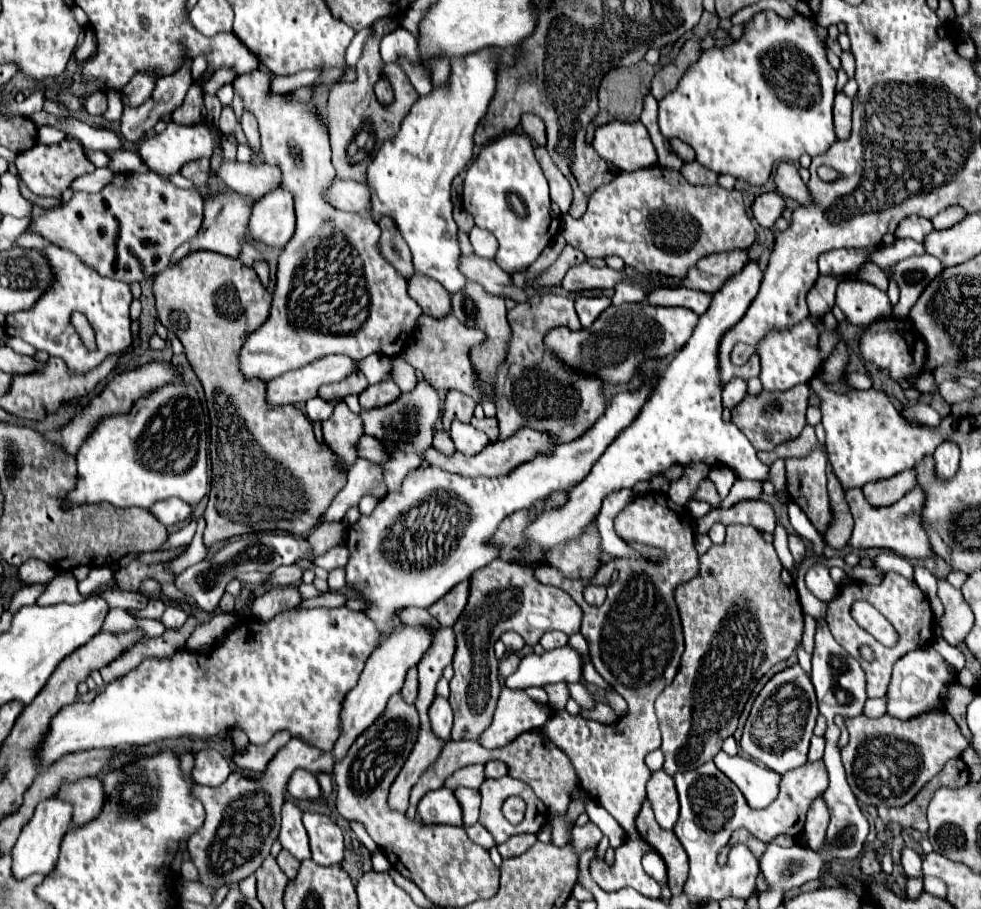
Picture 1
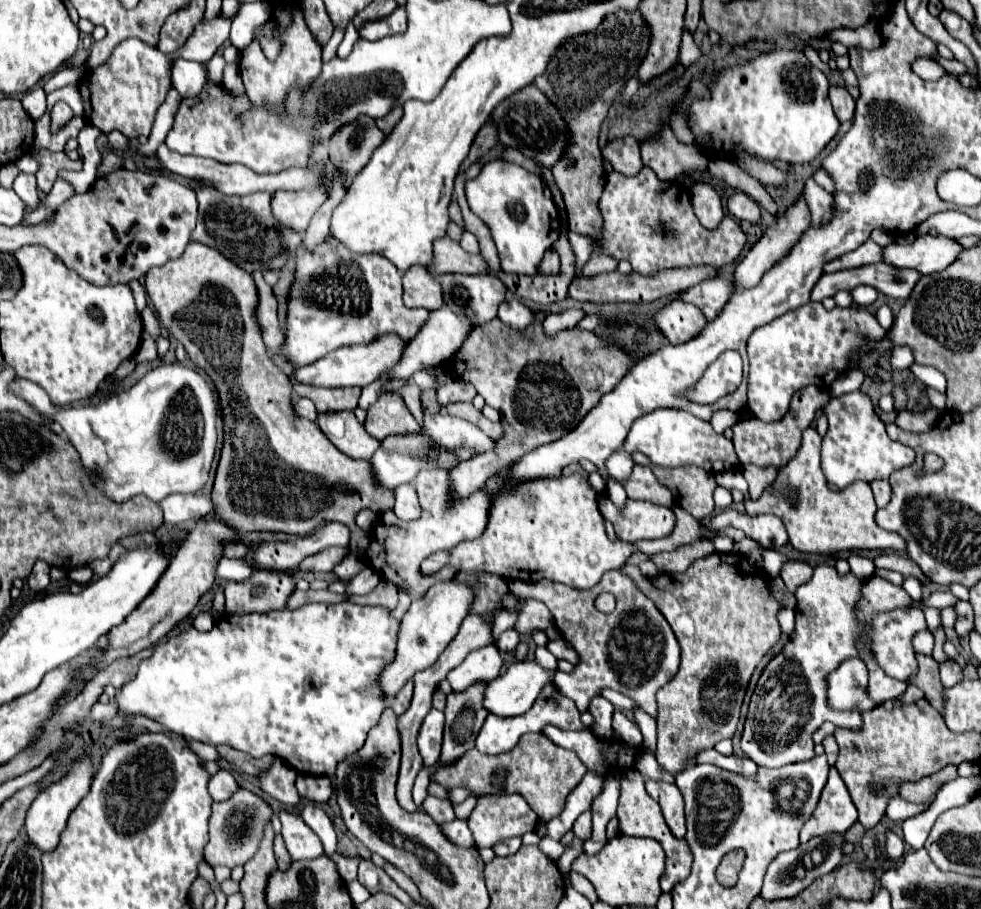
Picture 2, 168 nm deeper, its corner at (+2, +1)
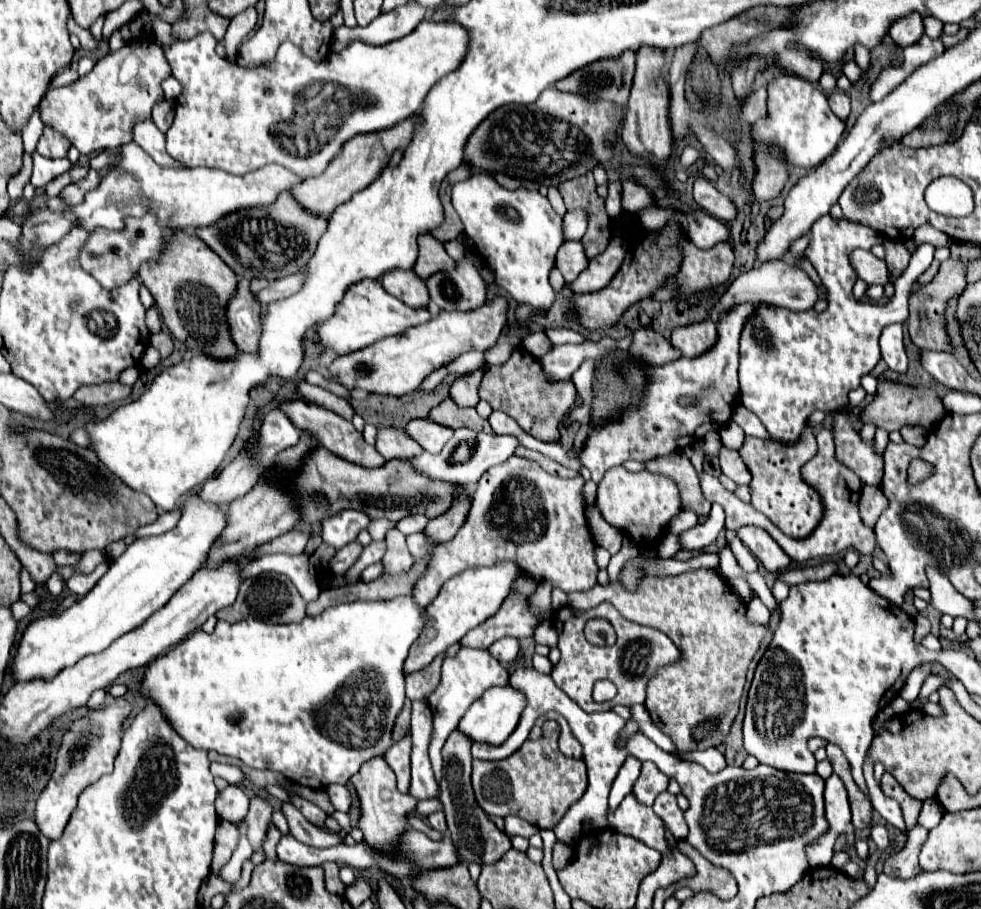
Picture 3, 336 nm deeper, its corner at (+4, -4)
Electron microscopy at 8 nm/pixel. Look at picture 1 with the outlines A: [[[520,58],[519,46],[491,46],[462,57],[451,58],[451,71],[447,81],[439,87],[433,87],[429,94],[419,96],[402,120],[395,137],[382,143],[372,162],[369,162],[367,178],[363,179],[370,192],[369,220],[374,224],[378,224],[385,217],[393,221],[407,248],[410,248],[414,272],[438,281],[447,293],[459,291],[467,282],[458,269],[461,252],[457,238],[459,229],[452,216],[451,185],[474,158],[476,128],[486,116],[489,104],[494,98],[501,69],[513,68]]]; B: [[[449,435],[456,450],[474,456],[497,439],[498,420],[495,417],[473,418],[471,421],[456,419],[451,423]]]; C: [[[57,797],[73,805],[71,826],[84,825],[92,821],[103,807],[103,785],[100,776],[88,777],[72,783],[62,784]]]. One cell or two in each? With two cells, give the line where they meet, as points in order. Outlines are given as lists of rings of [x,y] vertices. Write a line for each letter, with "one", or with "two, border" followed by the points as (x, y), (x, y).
A: one
B: two, border (470, 421), (487, 436), (490, 442)
C: one

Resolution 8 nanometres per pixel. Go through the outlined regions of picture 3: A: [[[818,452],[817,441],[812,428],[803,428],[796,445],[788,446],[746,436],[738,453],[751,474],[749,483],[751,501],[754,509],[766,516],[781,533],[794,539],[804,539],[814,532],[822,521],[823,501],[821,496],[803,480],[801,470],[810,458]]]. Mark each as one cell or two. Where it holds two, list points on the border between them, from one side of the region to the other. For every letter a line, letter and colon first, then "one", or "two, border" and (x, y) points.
A: one

